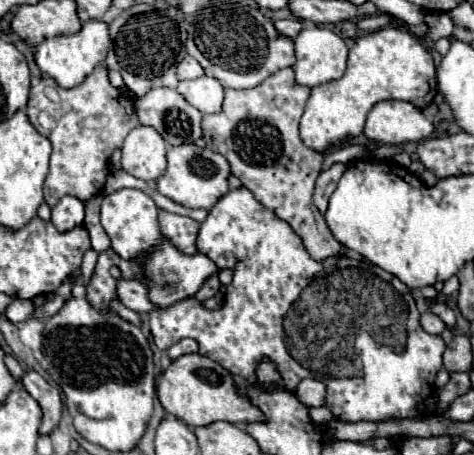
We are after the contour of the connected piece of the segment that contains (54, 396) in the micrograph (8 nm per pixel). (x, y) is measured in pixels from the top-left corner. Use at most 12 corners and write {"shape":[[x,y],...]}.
{"shape":[[25,372],[23,388],[43,410],[39,434],[59,426],[59,390],[41,374]]}

